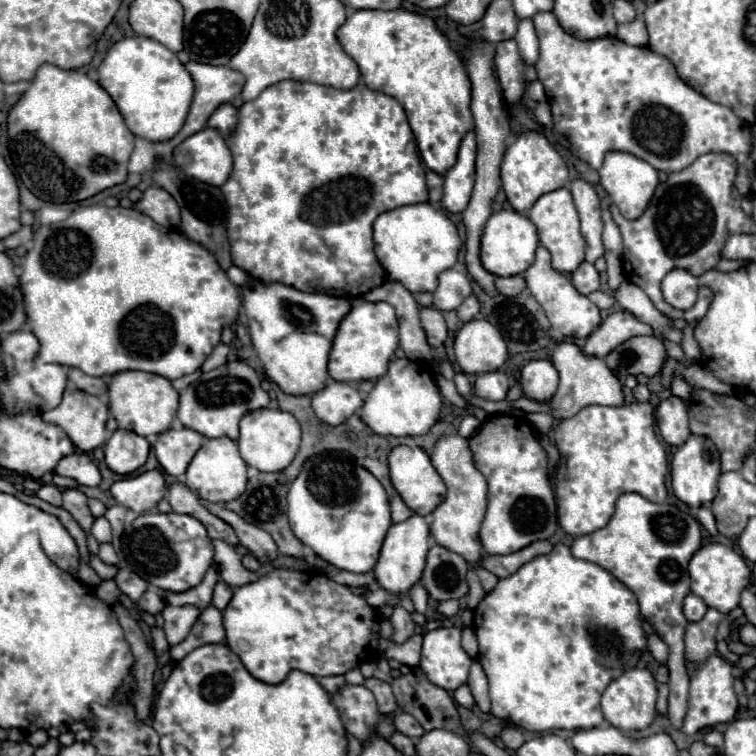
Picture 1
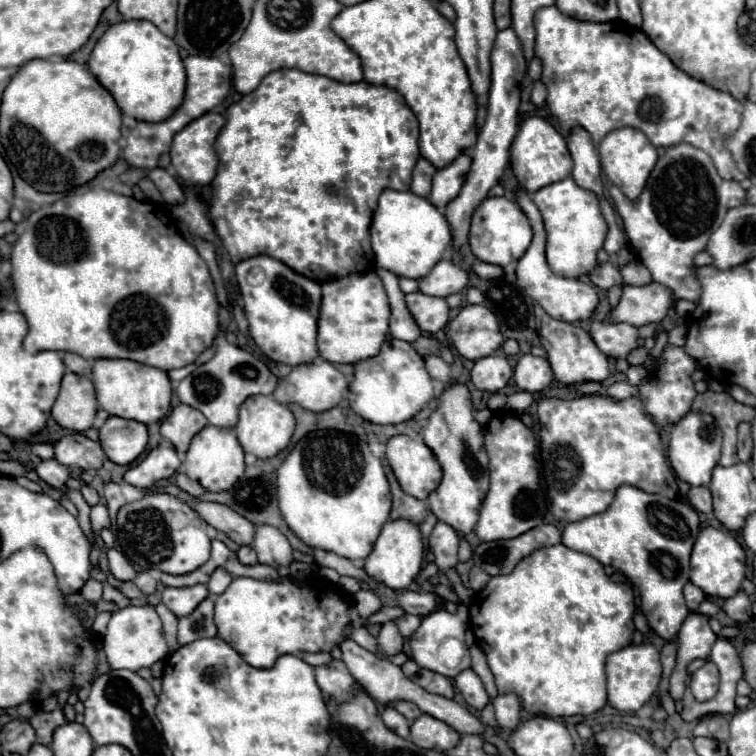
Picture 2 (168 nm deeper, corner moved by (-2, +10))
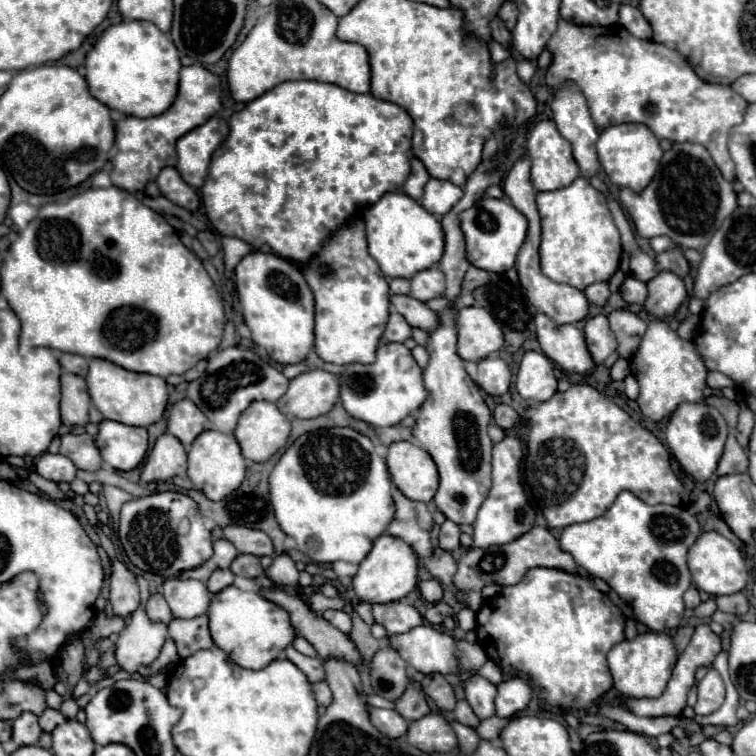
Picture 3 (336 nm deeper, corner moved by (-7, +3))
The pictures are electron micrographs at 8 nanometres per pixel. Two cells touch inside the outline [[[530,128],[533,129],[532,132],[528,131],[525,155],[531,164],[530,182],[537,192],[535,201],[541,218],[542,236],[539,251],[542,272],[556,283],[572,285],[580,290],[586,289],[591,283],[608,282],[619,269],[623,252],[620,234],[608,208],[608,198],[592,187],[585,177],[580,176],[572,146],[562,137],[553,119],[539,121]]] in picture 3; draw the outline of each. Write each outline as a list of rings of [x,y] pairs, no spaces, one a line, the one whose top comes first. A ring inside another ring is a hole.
[[[553,119],[539,121],[530,128],[533,129],[532,132],[528,131],[525,155],[531,164],[530,182],[536,192],[555,191],[555,189],[562,189],[573,183],[580,176],[580,171],[574,160],[572,146],[562,137]]]
[[[582,176],[562,189],[537,192],[535,201],[542,226],[540,263],[546,277],[580,290],[613,277],[623,249],[607,200]]]

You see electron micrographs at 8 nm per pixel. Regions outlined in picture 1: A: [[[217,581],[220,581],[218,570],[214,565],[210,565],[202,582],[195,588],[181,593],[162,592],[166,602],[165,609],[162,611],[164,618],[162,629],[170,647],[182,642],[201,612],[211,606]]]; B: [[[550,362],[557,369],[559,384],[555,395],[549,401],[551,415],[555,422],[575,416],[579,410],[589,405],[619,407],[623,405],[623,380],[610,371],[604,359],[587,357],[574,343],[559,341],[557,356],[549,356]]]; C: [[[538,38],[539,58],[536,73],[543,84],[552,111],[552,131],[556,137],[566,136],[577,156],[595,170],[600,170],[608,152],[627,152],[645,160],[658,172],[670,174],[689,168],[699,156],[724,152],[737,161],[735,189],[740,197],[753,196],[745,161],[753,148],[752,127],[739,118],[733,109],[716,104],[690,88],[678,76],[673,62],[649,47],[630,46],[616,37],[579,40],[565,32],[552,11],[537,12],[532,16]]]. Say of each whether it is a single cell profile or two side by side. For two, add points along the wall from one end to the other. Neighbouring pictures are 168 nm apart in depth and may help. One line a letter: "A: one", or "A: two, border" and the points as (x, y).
A: two, border (166, 604), (188, 604), (202, 610)
B: one
C: one

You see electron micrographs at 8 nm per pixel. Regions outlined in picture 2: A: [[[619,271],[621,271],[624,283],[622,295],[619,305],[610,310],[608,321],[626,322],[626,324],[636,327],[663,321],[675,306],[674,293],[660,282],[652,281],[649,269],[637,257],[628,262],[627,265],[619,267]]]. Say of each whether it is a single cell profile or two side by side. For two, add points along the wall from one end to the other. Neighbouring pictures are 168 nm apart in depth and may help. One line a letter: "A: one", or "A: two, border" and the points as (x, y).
A: two, border (652, 281), (638, 285), (624, 285)

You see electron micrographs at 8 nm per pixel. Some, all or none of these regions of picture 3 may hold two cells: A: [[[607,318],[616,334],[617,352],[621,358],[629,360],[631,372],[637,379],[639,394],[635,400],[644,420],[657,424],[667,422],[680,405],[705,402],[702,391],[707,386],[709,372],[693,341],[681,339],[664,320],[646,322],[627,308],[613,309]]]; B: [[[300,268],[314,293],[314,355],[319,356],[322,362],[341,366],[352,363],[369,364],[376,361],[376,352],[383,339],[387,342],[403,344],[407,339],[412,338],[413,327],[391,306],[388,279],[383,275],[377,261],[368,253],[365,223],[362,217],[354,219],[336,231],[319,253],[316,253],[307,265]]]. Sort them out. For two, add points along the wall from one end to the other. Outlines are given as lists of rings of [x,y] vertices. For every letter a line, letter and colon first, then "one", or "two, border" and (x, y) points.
A: two, border (648, 322), (637, 349), (628, 359)
B: two, border (392, 307), (388, 312), (387, 322), (382, 333), (383, 338)

